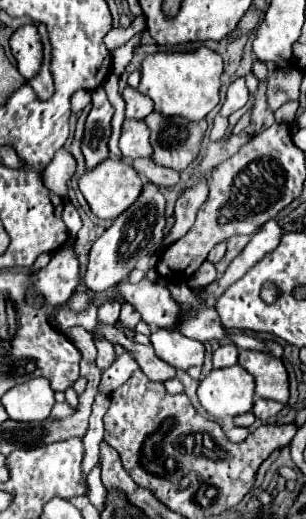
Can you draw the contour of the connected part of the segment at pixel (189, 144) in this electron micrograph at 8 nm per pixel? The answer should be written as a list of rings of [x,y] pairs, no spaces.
[[[153,111],[145,123],[151,129],[153,163],[175,171],[185,171],[199,157],[201,141],[207,131],[205,119],[199,123],[181,117],[165,119]]]

